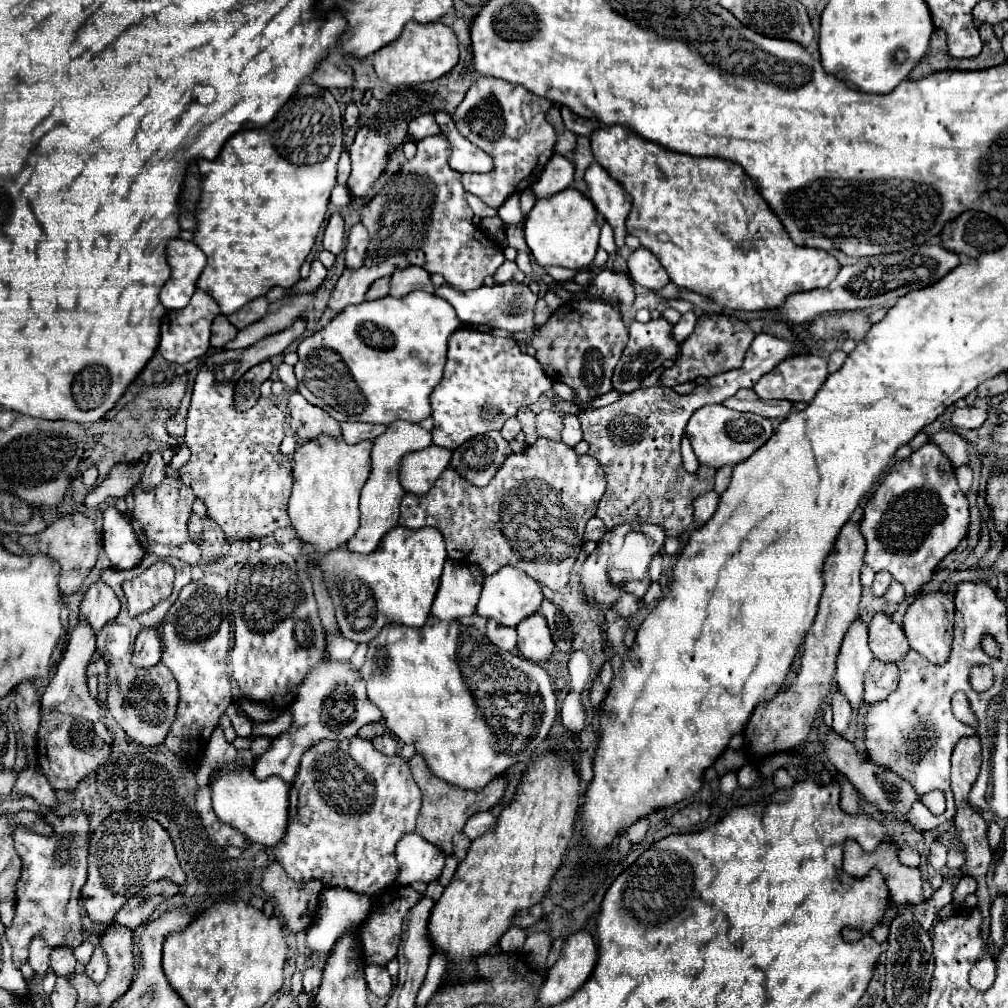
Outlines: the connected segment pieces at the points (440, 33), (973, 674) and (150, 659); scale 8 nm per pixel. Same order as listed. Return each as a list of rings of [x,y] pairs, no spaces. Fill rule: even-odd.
[[[408,21],[402,35],[374,53],[376,75],[390,85],[434,81],[446,75],[458,63],[456,33],[444,23],[416,23]]]
[[[974,666],[970,672],[970,683],[973,689],[979,693],[990,689],[994,683],[994,675],[990,666]]]
[[[144,627],[134,643],[134,655],[132,663],[136,663],[142,669],[154,667],[160,661],[162,655],[162,641],[156,627]]]

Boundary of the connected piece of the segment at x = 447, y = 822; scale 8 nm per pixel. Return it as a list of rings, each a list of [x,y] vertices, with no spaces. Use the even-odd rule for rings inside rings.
[[[414,753],[412,759],[408,761],[408,765],[410,765],[410,771],[412,771],[412,775],[414,775],[414,779],[416,779],[420,791],[422,791],[422,807],[420,807],[418,821],[416,821],[416,833],[422,835],[426,841],[434,843],[436,847],[440,847],[446,855],[452,853],[452,837],[454,837],[454,833],[462,831],[466,819],[474,813],[490,811],[504,797],[504,791],[506,791],[506,785],[508,785],[508,777],[504,773],[504,775],[498,775],[496,779],[492,779],[480,791],[464,791],[456,785],[450,785],[450,783],[438,779],[430,771],[430,767],[426,765],[422,753]]]

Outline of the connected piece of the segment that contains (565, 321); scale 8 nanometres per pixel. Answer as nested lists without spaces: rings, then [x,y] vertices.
[[[570,299],[570,301],[566,301],[562,307],[558,307],[552,313],[552,317],[548,319],[546,325],[538,327],[538,331],[532,339],[526,339],[526,343],[534,347],[536,359],[542,365],[544,373],[552,381],[562,381],[566,385],[572,385],[572,389],[576,389],[576,401],[590,401],[612,389],[610,377],[626,347],[626,341],[628,341],[628,327],[624,325],[620,305],[616,301],[604,301],[604,299]]]

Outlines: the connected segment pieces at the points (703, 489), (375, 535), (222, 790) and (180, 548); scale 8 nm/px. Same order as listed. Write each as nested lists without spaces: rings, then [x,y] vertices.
[[[760,333],[752,341],[752,345],[744,357],[744,365],[740,369],[712,377],[708,385],[696,387],[690,395],[678,395],[676,391],[672,391],[668,387],[640,387],[628,395],[620,395],[620,399],[614,401],[612,405],[606,405],[600,409],[580,411],[576,417],[582,423],[584,441],[590,443],[588,455],[594,457],[602,465],[606,479],[608,479],[606,491],[604,491],[604,495],[598,503],[598,511],[596,511],[596,517],[600,517],[606,523],[606,529],[610,531],[622,523],[640,521],[640,523],[654,523],[654,525],[664,527],[666,535],[682,535],[686,531],[686,527],[694,523],[694,501],[696,501],[696,497],[712,491],[714,473],[716,473],[714,467],[704,467],[704,465],[700,465],[696,473],[688,473],[682,467],[680,439],[684,435],[684,427],[686,427],[688,419],[692,417],[692,413],[696,409],[710,405],[710,403],[722,403],[724,399],[732,397],[738,389],[752,387],[756,383],[756,379],[760,379],[760,375],[772,371],[780,361],[790,357],[794,347],[796,345],[786,341],[786,339],[780,339],[780,337],[774,337],[768,333]]]
[[[396,421],[396,423],[388,425],[384,435],[380,435],[374,441],[374,449],[370,455],[372,471],[370,471],[370,477],[362,489],[362,495],[360,495],[360,513],[362,513],[360,515],[360,529],[348,541],[348,547],[352,551],[358,551],[358,553],[374,551],[378,547],[380,539],[384,537],[384,533],[398,525],[398,507],[400,507],[400,501],[404,497],[404,489],[398,481],[398,469],[400,469],[398,465],[406,453],[420,451],[420,449],[428,447],[430,443],[432,443],[430,433],[426,429],[422,429],[420,425],[410,423],[410,421]]]
[[[228,767],[214,771],[210,775],[212,783],[212,805],[220,821],[232,825],[252,843],[264,847],[276,847],[288,827],[288,789],[290,785],[280,777],[268,777],[264,781],[256,779],[248,767]]]
[[[166,477],[160,485],[148,489],[140,489],[138,485],[132,489],[136,507],[132,511],[132,527],[144,547],[144,551],[154,553],[158,557],[178,557],[190,565],[200,563],[200,547],[188,535],[188,519],[192,515],[192,503],[196,495],[190,487],[186,487],[178,477]]]

